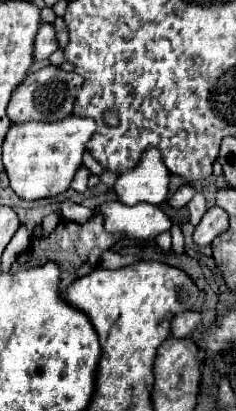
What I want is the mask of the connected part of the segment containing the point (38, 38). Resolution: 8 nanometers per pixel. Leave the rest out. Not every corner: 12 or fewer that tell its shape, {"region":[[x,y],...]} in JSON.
{"region":[[45,23],[35,35],[35,61],[57,49],[55,27]]}

